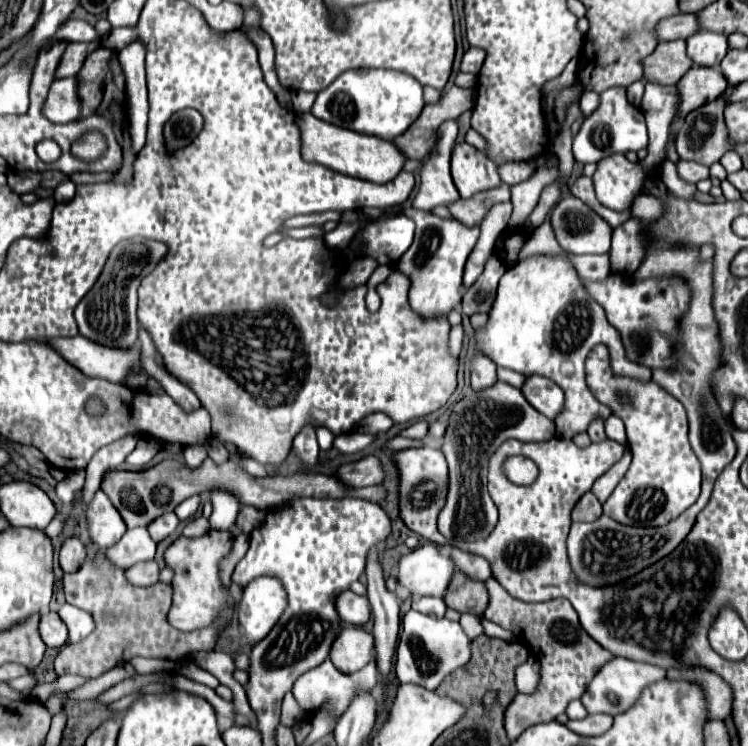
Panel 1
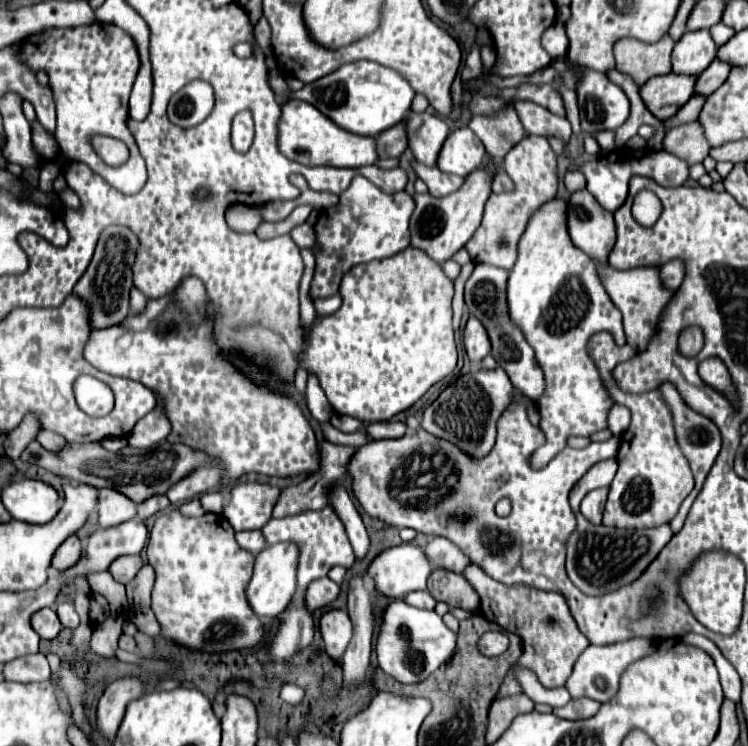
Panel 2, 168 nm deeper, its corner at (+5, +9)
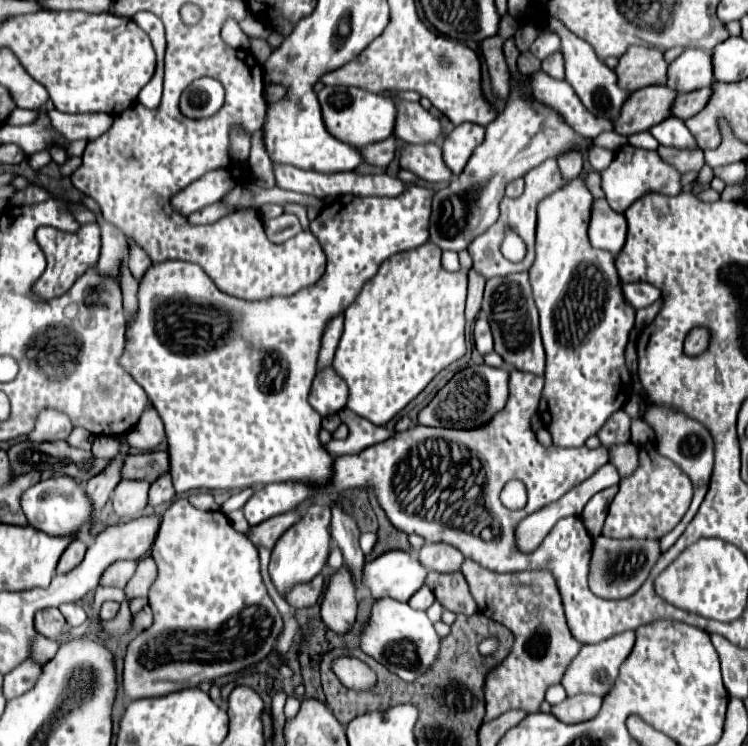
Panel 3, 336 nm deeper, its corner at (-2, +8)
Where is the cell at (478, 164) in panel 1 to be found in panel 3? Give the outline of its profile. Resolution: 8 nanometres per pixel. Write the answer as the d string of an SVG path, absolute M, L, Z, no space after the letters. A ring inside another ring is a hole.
M461 123L445 137L443 161L453 171L455 177L467 165L473 149L483 143L483 137L485 137L485 127L475 123Z

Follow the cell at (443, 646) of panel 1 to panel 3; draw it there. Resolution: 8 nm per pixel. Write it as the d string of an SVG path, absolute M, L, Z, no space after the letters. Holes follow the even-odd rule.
M377 599L371 607L371 617L363 625L359 635L359 649L385 665L391 673L399 675L403 681L415 681L421 677L439 653L439 635L433 629L433 623L425 611L411 609L407 603L395 599Z

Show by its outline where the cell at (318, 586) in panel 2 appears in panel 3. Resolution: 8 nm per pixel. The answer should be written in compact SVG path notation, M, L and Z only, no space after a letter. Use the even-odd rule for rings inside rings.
M317 575L317 577L313 577L313 581L295 585L285 595L285 601L289 601L289 605L295 609L303 609L303 607L313 605L321 597L321 593L323 593L323 577Z

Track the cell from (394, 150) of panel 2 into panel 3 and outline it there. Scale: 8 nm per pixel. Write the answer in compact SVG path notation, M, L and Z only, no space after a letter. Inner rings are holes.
M389 137L385 141L379 141L379 143L373 143L373 145L367 145L363 149L359 149L361 157L365 163L369 165L377 165L377 167L387 167L395 155L395 139Z

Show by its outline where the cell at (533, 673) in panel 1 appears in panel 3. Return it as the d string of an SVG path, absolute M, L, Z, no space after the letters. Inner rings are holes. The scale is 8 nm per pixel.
M553 685L553 687L549 687L547 693L545 693L545 701L549 701L551 705L561 703L565 697L567 697L567 693L565 693L565 689L563 689L561 685Z

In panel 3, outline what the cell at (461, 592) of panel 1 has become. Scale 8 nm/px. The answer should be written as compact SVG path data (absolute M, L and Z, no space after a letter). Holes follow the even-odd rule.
M429 573L425 579L425 585L433 591L435 599L443 605L443 609L449 609L453 613L473 615L477 613L477 603L469 593L465 577L457 573Z

